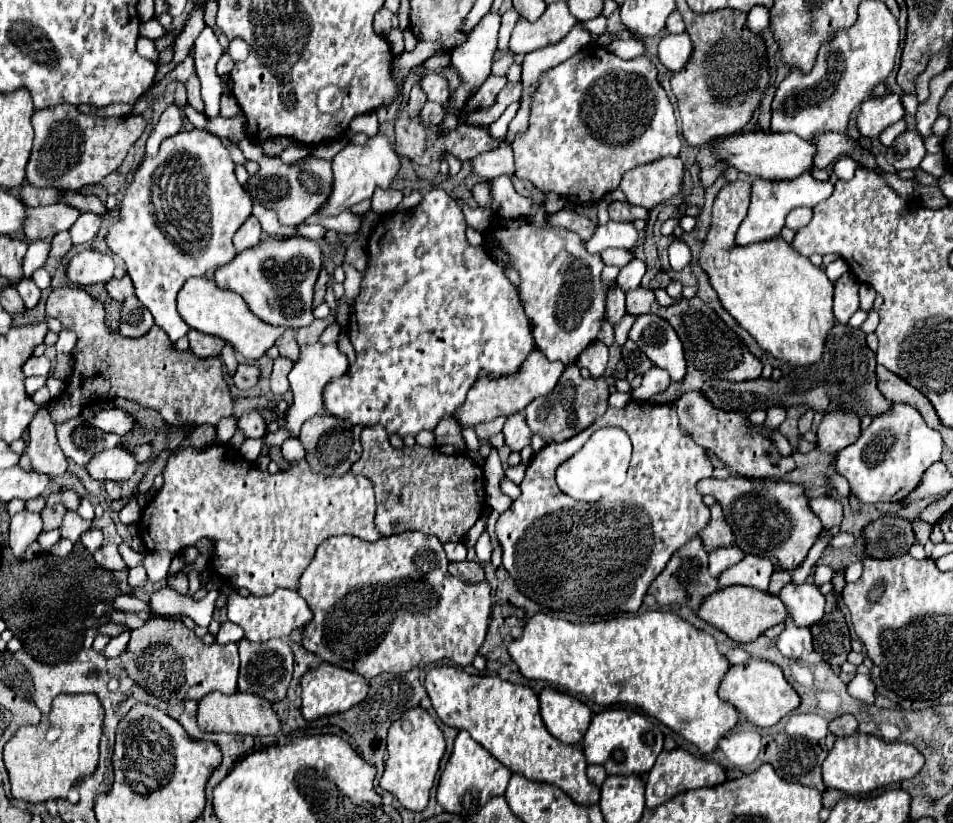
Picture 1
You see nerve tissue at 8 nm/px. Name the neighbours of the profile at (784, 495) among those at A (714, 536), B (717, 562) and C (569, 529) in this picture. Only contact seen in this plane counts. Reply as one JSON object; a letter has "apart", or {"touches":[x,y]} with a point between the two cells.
{"A":{"touches":[726,521]},"B":{"touches":[741,549]},"C":{"touches":[698,481]}}

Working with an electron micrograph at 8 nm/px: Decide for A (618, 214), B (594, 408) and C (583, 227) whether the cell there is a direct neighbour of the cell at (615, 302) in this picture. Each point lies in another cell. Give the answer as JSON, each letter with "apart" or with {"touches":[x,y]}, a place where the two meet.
{"A":"apart","B":"apart","C":"apart"}

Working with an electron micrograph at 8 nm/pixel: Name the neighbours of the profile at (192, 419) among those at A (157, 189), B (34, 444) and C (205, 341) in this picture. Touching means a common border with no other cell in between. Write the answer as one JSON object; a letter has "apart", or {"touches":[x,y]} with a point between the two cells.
{"A":{"touches":[164,331]},"B":{"touches":[50,416]},"C":{"touches":[202,357]}}

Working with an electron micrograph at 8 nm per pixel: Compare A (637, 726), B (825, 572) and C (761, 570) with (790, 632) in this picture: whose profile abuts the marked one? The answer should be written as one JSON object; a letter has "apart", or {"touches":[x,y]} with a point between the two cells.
{"A":"apart","B":"apart","C":"apart"}

